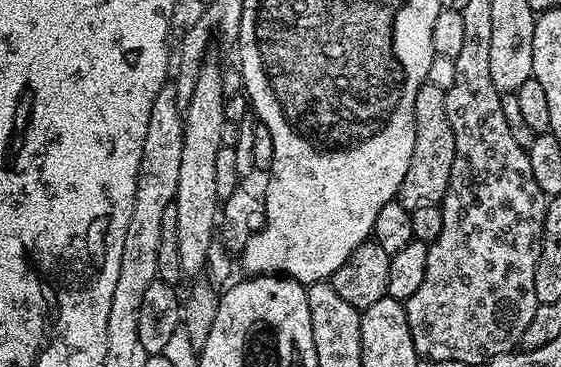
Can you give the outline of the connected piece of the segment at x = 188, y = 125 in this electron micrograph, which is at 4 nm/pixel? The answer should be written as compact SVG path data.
M204 63L199 69L191 101L182 113L184 146L181 149L181 170L177 177L174 205L177 210L177 254L181 257L181 270L187 278L198 277L206 269L209 246L217 238L217 221L221 216L221 201L216 187L216 159L217 152L223 147L221 126L225 126L227 121L223 105L224 69L211 63Z

